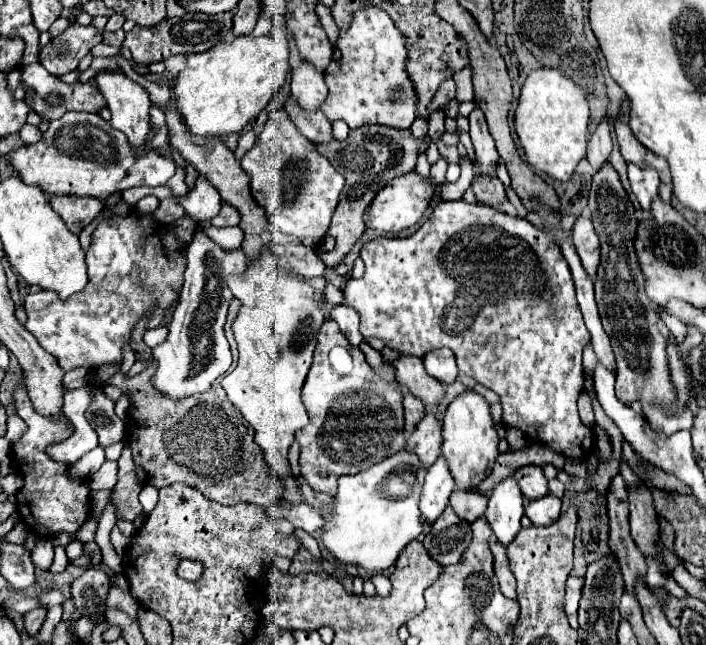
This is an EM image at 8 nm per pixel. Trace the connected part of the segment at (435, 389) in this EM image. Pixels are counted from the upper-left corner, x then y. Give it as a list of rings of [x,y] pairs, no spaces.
[[[401,354],[399,360],[393,362],[393,368],[397,382],[409,392],[413,392],[413,396],[421,398],[423,404],[441,404],[441,400],[445,398],[445,386],[425,372],[421,358]]]

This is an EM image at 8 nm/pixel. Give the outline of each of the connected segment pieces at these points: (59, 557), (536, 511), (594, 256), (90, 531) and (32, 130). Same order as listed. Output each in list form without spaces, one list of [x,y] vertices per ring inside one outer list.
[[[57,546],[55,548],[55,560],[51,564],[51,572],[63,572],[67,568],[69,560],[67,560],[67,554],[65,554],[65,546]]]
[[[547,494],[543,498],[533,500],[527,508],[525,508],[527,518],[531,520],[533,526],[545,526],[545,524],[553,524],[559,514],[561,514],[561,500],[553,494]]]
[[[579,216],[573,228],[573,246],[583,262],[585,272],[593,278],[599,266],[599,238],[593,230],[593,224],[589,218]]]
[[[91,516],[91,520],[81,526],[81,532],[77,532],[77,540],[79,540],[81,544],[93,542],[93,540],[95,540],[95,530],[97,530],[97,524],[95,524],[95,518]]]
[[[25,124],[25,128],[19,132],[19,136],[23,138],[23,142],[25,142],[25,144],[35,144],[35,142],[39,142],[39,140],[41,140],[41,130],[39,130],[39,128],[35,128],[35,126]]]

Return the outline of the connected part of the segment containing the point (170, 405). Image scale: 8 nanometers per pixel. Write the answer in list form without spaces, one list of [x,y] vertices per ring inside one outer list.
[[[151,362],[149,368],[137,376],[125,378],[117,372],[105,382],[123,390],[129,398],[131,406],[127,414],[131,423],[125,424],[125,436],[139,482],[155,488],[185,482],[209,500],[225,506],[251,502],[265,508],[281,496],[283,486],[271,476],[263,450],[255,444],[255,430],[227,400],[221,384],[215,382],[209,392],[185,400],[165,400],[165,396],[157,396],[153,384],[149,384],[153,368],[157,366]]]

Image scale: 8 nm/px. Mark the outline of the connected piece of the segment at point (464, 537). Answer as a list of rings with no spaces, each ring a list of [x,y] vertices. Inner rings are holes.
[[[449,506],[435,520],[433,530],[425,536],[423,544],[427,554],[437,560],[441,566],[457,564],[463,550],[469,546],[471,530],[465,520],[461,520]]]

